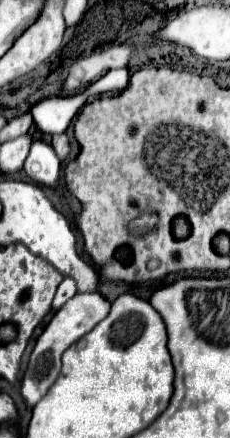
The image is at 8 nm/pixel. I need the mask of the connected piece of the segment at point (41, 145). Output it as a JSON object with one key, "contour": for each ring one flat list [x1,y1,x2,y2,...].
{"contour":[[44,141,32,143,30,155,24,163,24,171,34,183,42,183,48,187,58,187,60,183,60,159]]}

